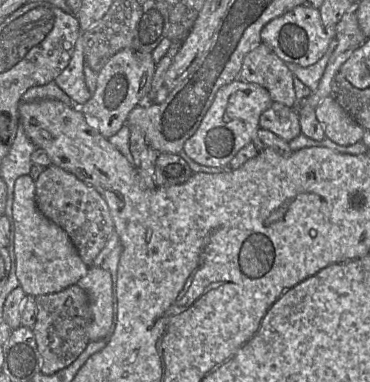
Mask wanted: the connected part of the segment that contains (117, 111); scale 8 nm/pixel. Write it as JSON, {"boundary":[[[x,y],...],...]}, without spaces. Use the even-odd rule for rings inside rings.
{"boundary":[[[123,49],[114,54],[98,73],[96,90],[80,110],[105,138],[115,135],[126,124],[130,111],[144,102],[150,90],[156,64],[151,53]]]}

